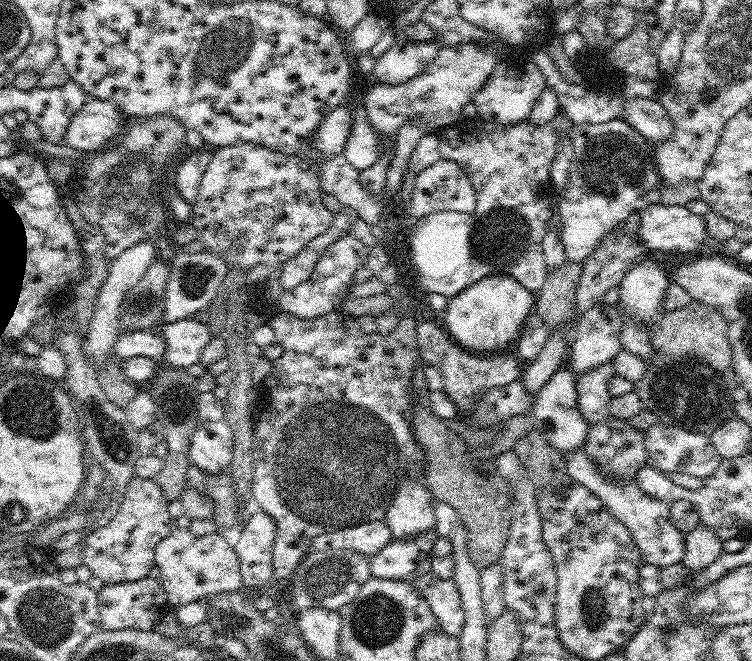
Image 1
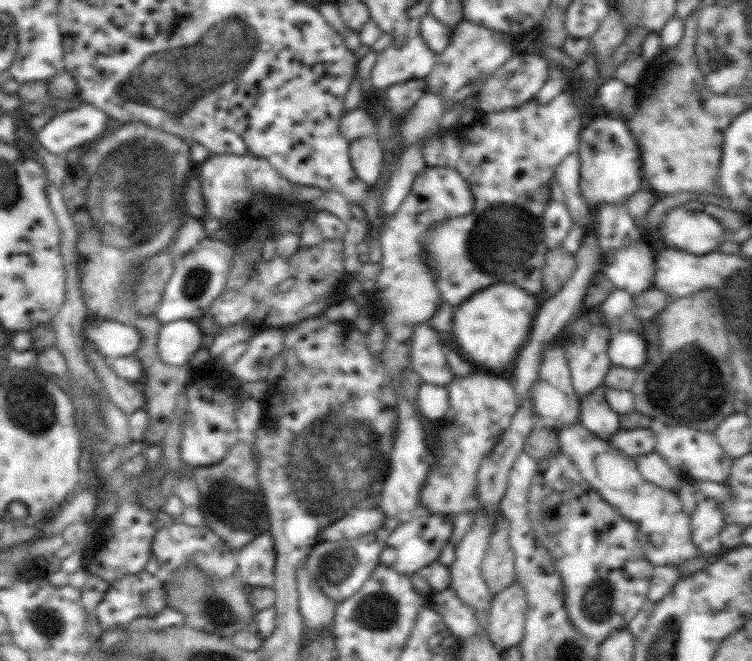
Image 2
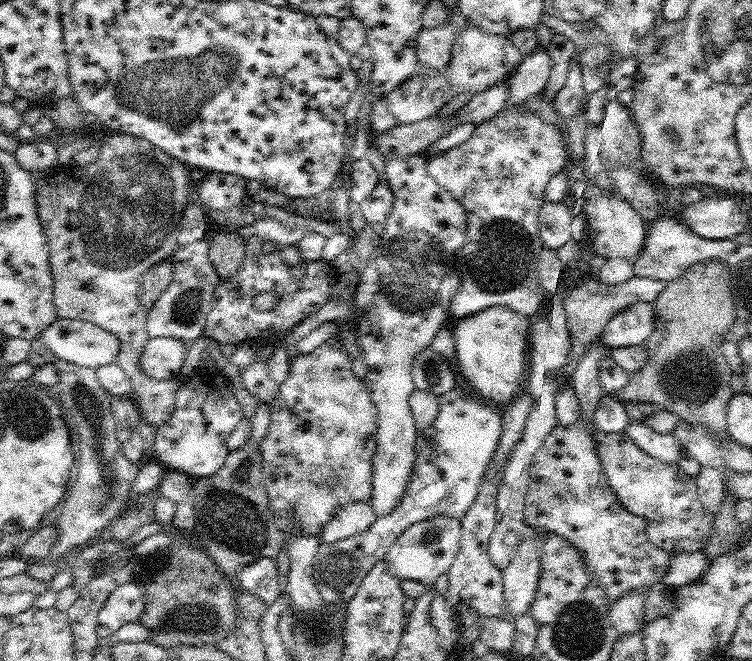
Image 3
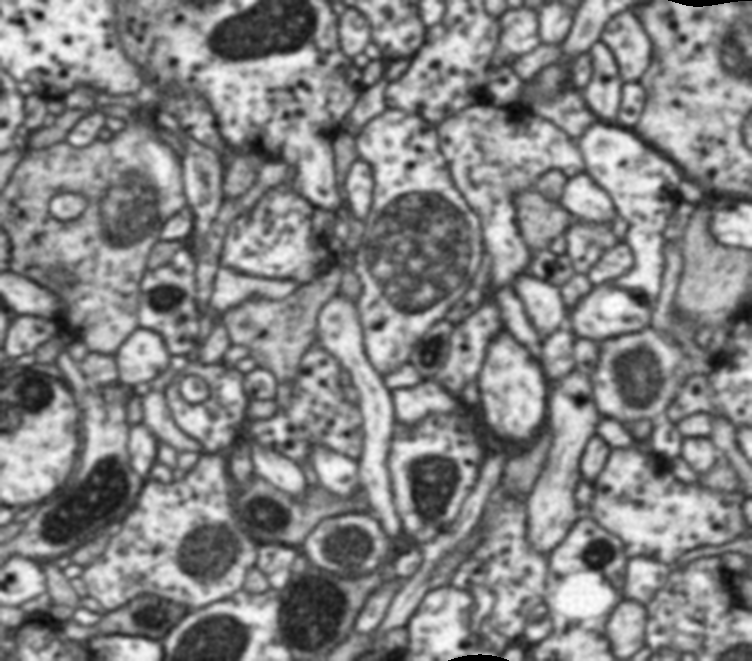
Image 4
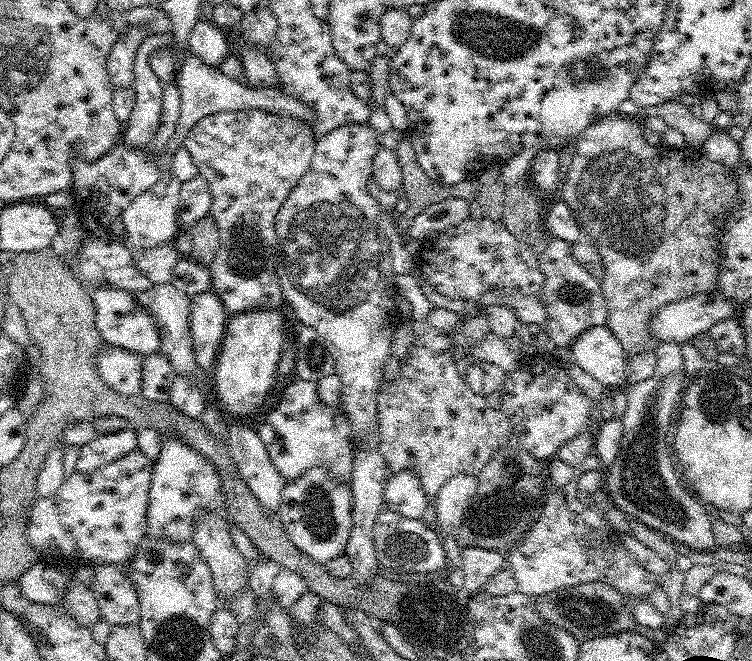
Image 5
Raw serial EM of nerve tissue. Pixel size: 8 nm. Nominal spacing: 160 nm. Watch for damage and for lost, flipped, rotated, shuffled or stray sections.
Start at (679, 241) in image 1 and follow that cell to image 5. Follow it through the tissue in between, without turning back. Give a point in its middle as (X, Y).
(21, 228)

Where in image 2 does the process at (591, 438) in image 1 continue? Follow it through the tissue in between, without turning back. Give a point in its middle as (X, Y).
(635, 442)

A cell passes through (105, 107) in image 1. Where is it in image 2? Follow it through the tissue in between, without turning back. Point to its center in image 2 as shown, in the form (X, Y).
(86, 123)

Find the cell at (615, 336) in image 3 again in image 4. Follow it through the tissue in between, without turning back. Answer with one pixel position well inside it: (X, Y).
(644, 184)

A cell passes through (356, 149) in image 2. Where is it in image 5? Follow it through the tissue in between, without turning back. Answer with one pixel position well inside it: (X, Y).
(386, 172)

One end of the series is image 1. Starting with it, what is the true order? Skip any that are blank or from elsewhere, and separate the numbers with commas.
1, 2, 3, 5, 4

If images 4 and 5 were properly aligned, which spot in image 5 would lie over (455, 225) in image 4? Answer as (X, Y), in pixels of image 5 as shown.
(296, 225)

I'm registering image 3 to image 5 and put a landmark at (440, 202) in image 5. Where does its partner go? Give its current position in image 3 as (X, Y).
(307, 215)

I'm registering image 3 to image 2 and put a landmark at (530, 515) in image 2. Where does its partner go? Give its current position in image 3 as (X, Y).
(534, 502)

